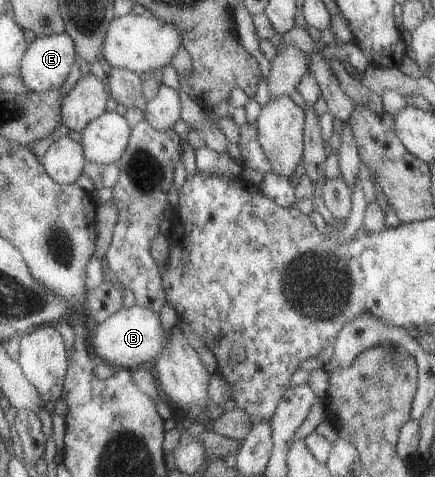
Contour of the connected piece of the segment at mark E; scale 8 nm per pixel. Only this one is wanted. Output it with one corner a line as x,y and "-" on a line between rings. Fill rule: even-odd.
67,31
61,34
36,37
29,44
27,52
23,54
23,58
19,62
19,78
29,91
41,93
61,88
65,84
65,80
69,78
73,66
78,62
77,57
76,42

